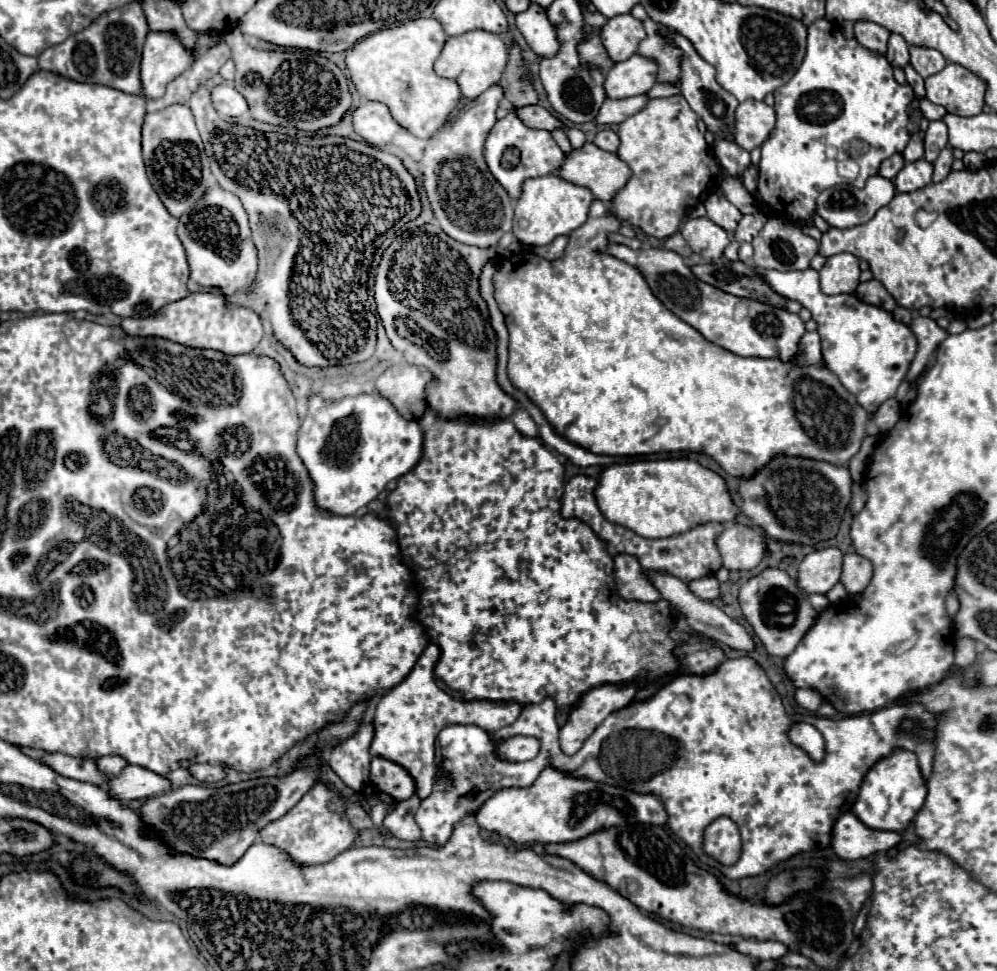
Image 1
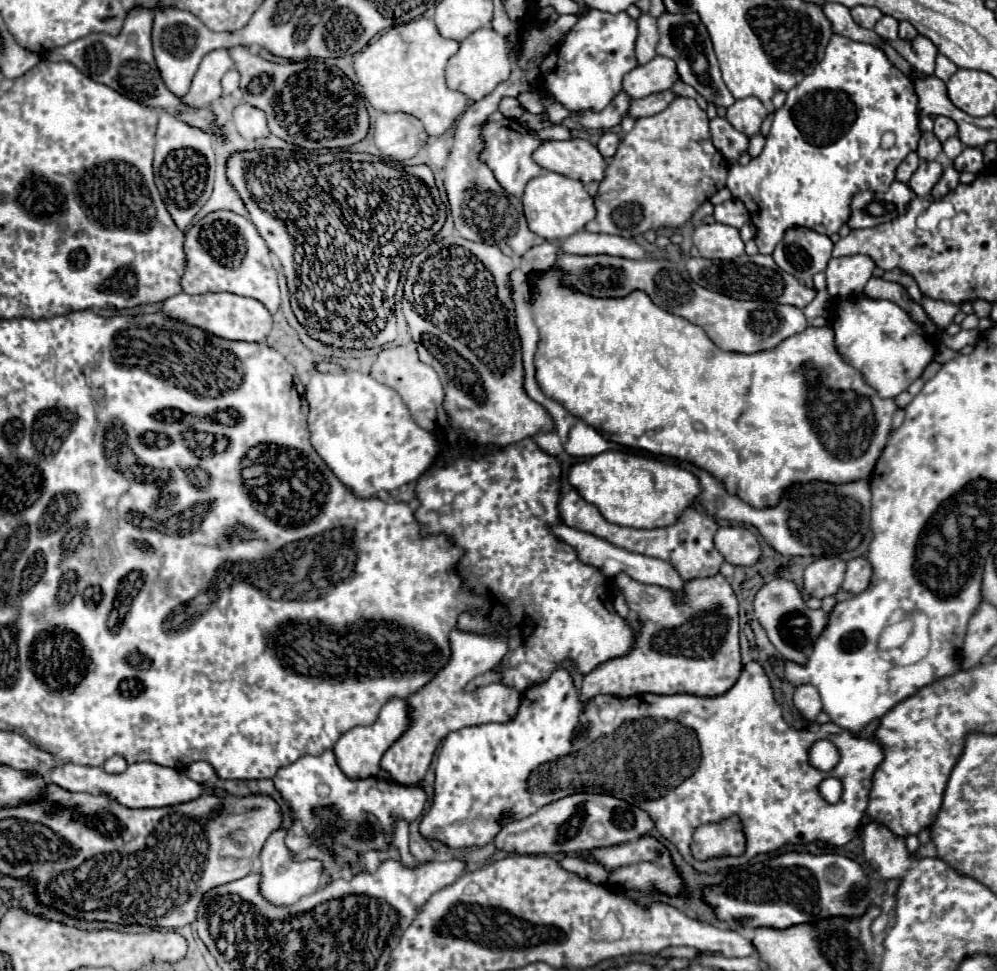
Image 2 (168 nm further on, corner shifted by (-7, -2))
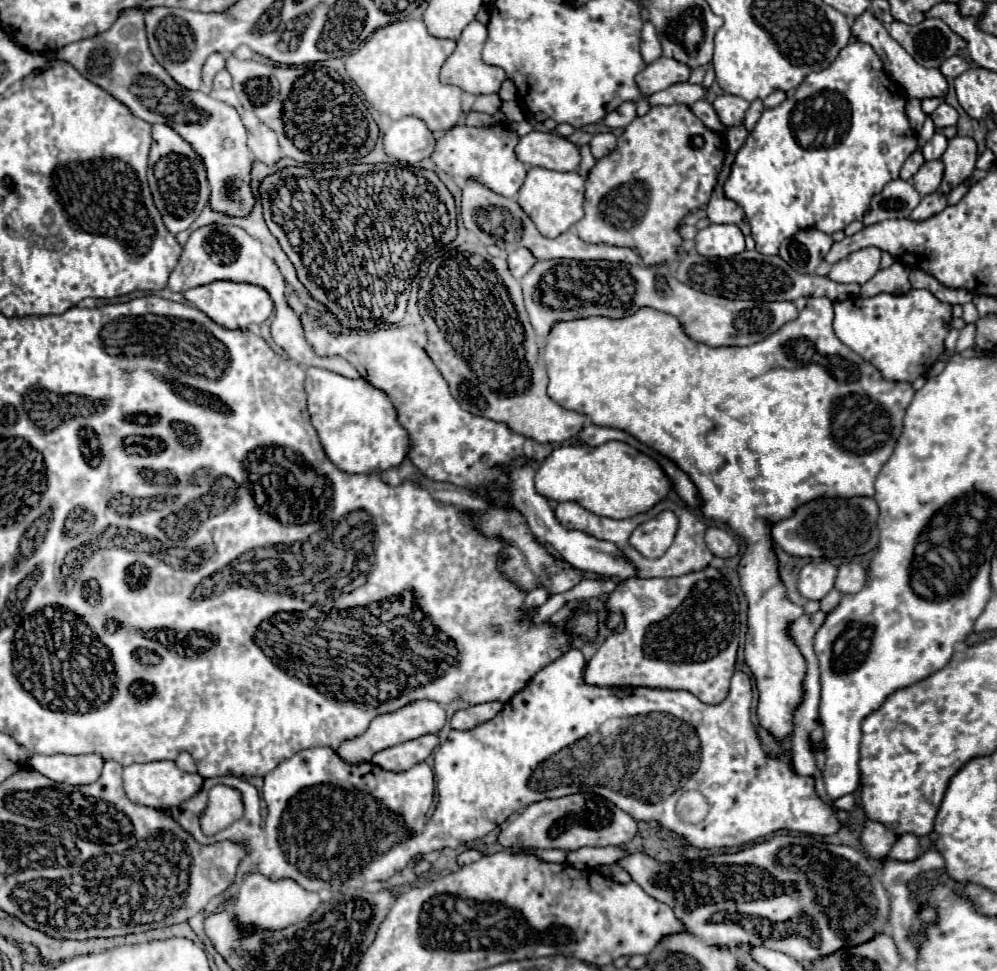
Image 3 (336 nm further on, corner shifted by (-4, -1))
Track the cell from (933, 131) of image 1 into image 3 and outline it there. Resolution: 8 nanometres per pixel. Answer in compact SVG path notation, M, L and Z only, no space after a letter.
M942 102L942 104L932 112L932 120L934 120L934 126L956 126L956 122L958 122L958 112L956 112L956 108L952 108L950 104Z

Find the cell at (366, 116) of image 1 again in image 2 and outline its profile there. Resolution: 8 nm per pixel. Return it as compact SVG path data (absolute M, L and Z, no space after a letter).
M381 113L373 127L375 145L383 157L405 161L413 157L427 141L423 123L407 113Z

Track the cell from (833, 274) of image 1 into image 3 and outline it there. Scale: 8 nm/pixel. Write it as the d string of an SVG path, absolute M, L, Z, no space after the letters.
M868 246L862 250L852 252L844 260L836 262L828 274L830 280L842 282L842 284L864 284L880 270L880 254L882 250L876 246Z

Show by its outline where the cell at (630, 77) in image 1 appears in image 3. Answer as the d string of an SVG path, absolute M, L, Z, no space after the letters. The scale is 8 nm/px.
M658 58L656 62L648 64L646 70L642 70L636 76L636 82L642 90L642 94L652 96L660 90L666 90L672 84L686 82L690 78L690 66L684 66L682 62L676 62L674 58Z

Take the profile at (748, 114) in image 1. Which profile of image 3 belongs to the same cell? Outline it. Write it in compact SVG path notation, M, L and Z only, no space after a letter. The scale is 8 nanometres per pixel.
M722 94L712 102L712 106L714 106L720 122L730 128L730 126L738 126L740 122L744 122L744 114L750 104L740 96Z

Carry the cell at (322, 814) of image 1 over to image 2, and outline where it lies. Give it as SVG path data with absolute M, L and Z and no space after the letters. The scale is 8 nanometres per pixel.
M289 827L277 829L265 843L263 851L261 851L261 865L259 865L259 873L261 873L261 893L267 901L271 901L273 905L293 905L295 901L299 901L305 895L311 895L313 891L319 889L319 885L325 881L323 875L323 863L319 863L319 859L305 859L305 861L297 861L295 855L291 855L289 847L285 845L285 835L287 835Z

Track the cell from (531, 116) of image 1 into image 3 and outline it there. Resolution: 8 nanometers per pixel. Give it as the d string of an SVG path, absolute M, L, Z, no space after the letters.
M498 94L476 96L476 100L474 100L474 104L472 104L472 110L486 112L486 114L496 114L498 108L500 108L500 98L498 98Z

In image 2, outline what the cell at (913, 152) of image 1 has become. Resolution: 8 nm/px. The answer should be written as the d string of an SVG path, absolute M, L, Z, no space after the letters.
M923 133L919 139L919 147L917 147L917 155L925 161L933 161L937 157L937 153L941 151L941 143L933 133Z

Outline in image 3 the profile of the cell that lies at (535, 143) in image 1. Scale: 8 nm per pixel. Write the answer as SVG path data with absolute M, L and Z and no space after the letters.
M502 124L484 126L484 128L454 126L436 142L432 162L436 164L438 170L446 172L448 176L454 176L458 180L470 180L470 178L478 180L480 184L488 186L492 192L506 198L514 198L528 172L528 166L522 164L514 154L516 144L518 144L518 136Z

